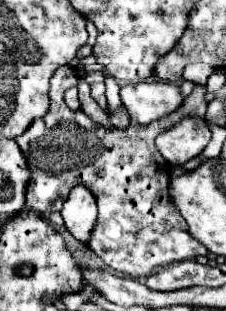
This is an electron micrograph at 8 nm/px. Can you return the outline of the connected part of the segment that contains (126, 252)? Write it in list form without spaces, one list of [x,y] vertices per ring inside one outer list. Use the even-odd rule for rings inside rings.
[[[64,66],[64,68],[56,70],[56,74],[50,80],[50,110],[48,110],[48,114],[44,118],[38,118],[16,140],[28,160],[30,170],[32,170],[32,180],[28,184],[28,192],[26,192],[26,208],[40,210],[44,214],[60,212],[62,202],[66,200],[68,192],[78,184],[86,186],[98,202],[98,224],[96,224],[96,230],[92,232],[88,246],[98,258],[104,260],[104,264],[108,268],[114,268],[116,272],[128,274],[132,278],[150,276],[156,268],[168,266],[172,262],[194,260],[196,256],[206,256],[208,250],[204,250],[204,246],[200,246],[200,242],[196,242],[188,234],[188,224],[178,214],[178,210],[168,194],[170,164],[164,162],[164,158],[160,156],[160,152],[156,150],[156,144],[154,144],[154,140],[160,132],[168,130],[170,126],[176,126],[182,118],[186,118],[186,116],[204,118],[204,114],[206,114],[206,100],[204,100],[206,86],[196,84],[194,92],[184,100],[184,106],[180,106],[180,110],[172,112],[168,118],[160,118],[148,126],[140,126],[136,122],[130,122],[130,126],[124,130],[108,130],[100,124],[92,122],[90,118],[84,118],[84,122],[80,122],[78,120],[80,112],[72,112],[66,106],[64,92],[76,84],[78,84],[78,76],[76,76],[74,68]]]

